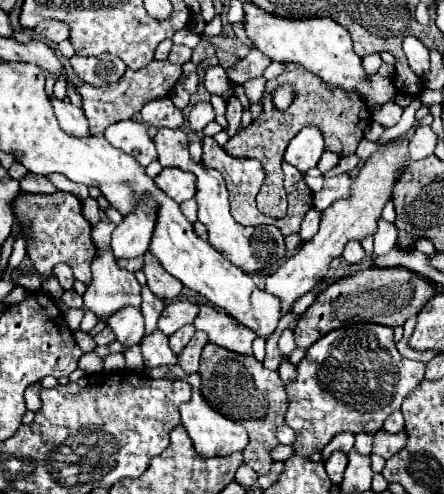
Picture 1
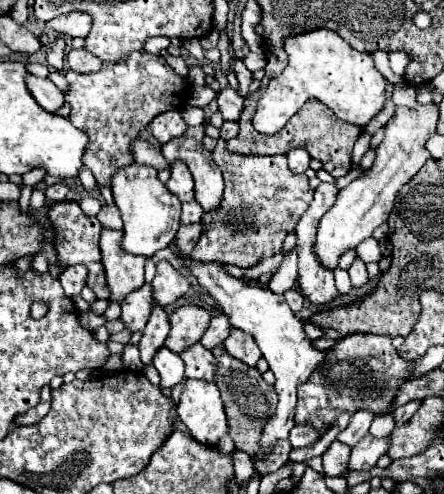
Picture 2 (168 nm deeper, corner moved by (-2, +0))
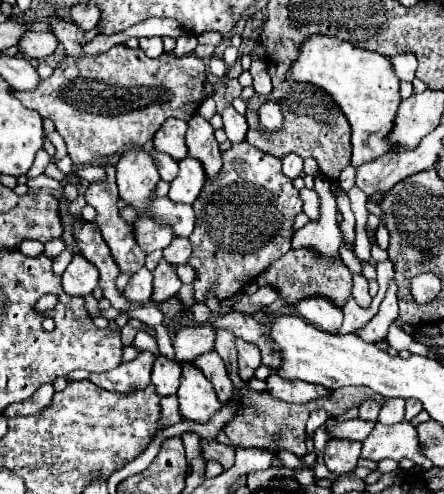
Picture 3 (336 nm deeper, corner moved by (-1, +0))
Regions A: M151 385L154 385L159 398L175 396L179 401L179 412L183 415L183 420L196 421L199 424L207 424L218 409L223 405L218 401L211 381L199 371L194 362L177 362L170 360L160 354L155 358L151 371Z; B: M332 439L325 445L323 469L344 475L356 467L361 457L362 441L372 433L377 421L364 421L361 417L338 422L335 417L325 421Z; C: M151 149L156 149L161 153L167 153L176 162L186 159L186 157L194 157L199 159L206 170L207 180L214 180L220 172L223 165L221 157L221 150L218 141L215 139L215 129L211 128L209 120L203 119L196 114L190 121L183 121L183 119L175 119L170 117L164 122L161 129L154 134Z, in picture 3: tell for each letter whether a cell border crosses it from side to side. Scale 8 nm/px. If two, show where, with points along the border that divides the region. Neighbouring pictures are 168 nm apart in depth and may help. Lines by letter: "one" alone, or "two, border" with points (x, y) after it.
A: two, border (180, 362), (181, 373), (175, 393), (176, 396)
B: two, border (332, 438), (345, 438), (360, 442)
C: two, border (187, 121), (184, 140), (189, 156)

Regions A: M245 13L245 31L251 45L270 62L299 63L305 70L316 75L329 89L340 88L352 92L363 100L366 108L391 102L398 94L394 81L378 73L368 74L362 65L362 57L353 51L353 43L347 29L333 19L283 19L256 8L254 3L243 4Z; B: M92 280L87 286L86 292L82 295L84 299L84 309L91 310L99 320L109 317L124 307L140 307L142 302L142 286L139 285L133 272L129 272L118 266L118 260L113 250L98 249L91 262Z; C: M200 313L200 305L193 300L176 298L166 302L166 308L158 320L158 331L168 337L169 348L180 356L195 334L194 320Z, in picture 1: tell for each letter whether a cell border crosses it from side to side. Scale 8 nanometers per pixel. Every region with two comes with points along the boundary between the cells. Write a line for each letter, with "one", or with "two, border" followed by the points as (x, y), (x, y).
A: one
B: one
C: two, border (193, 324), (185, 324), (168, 338)

